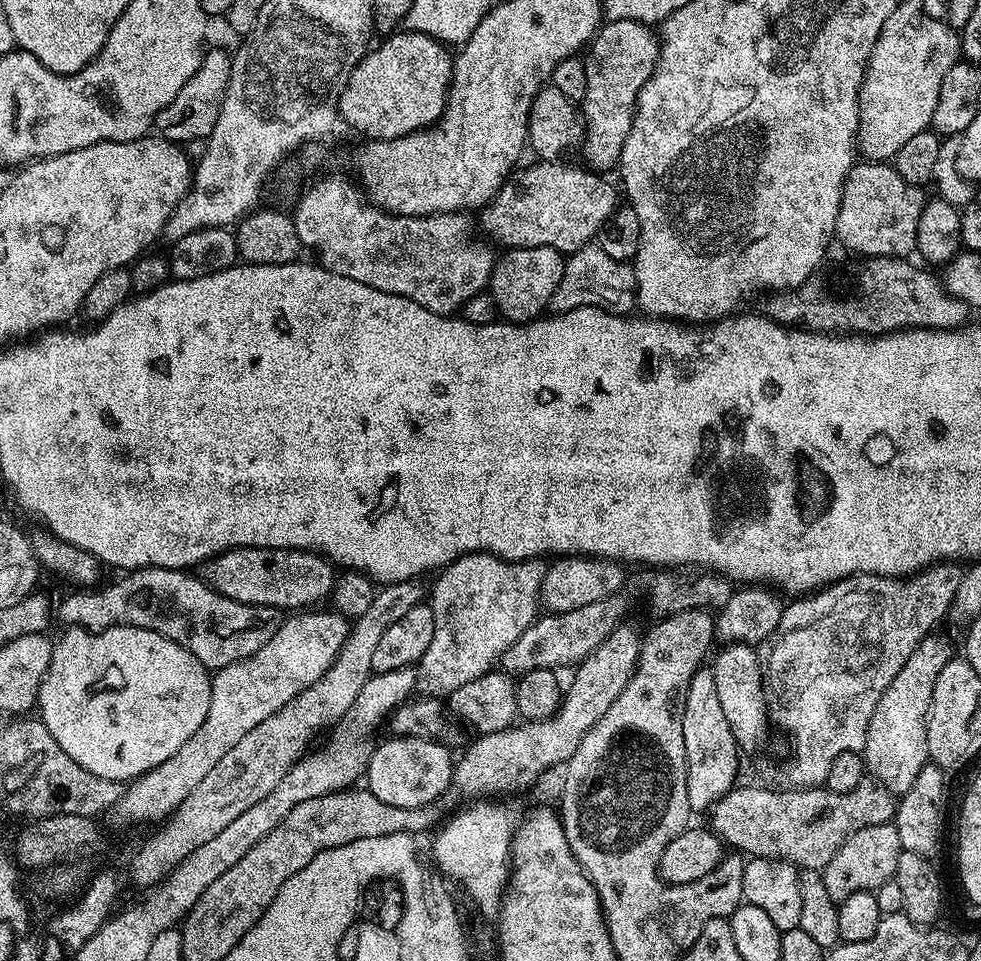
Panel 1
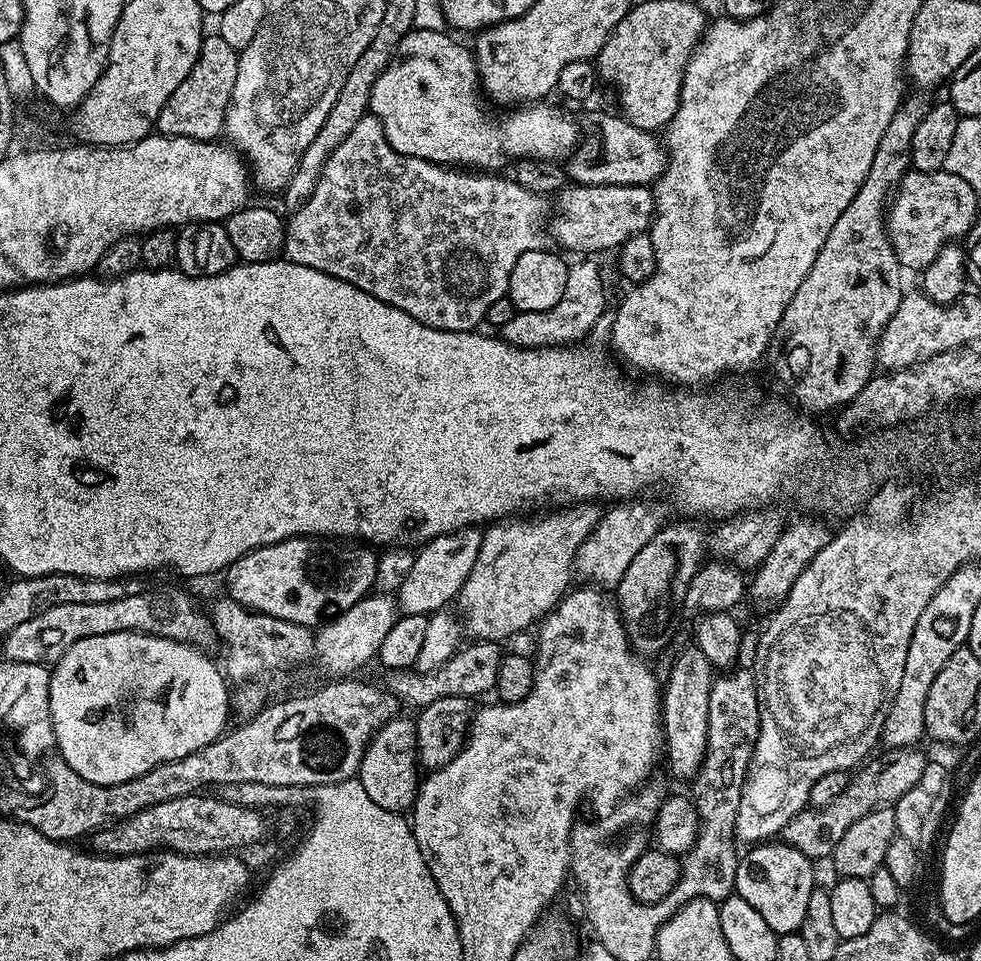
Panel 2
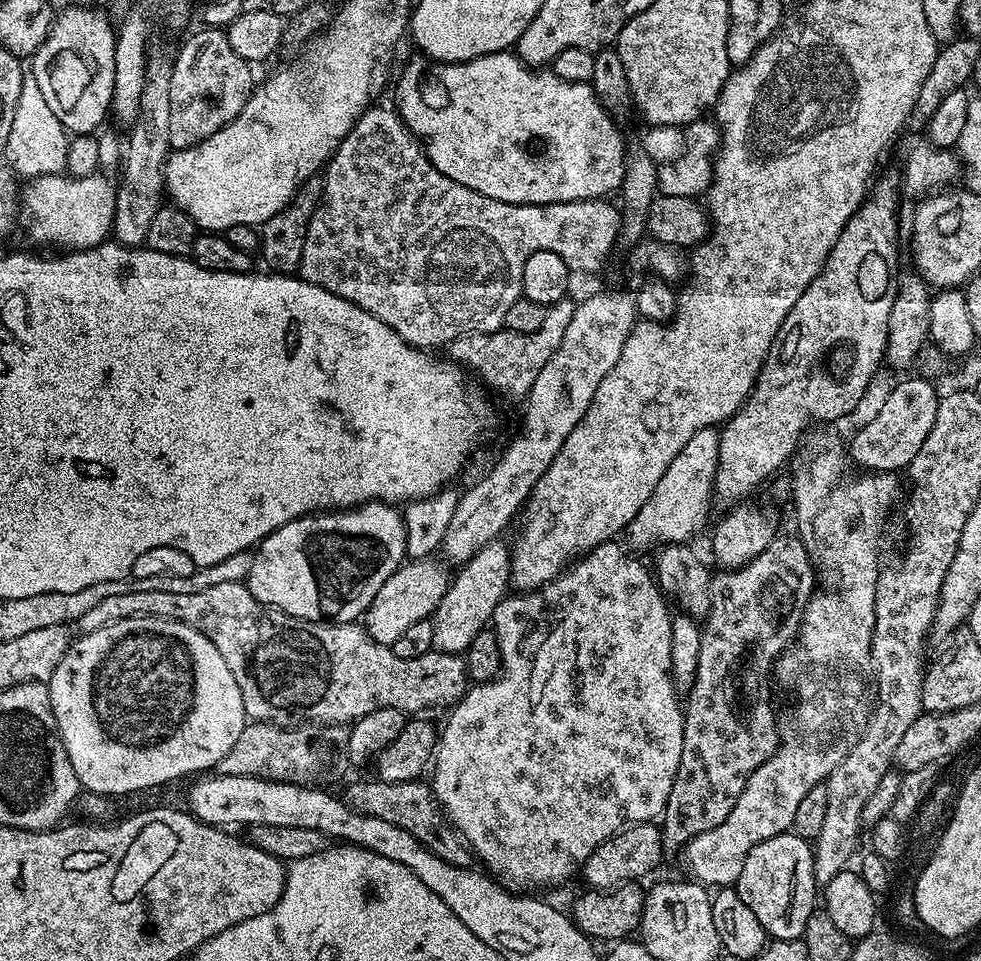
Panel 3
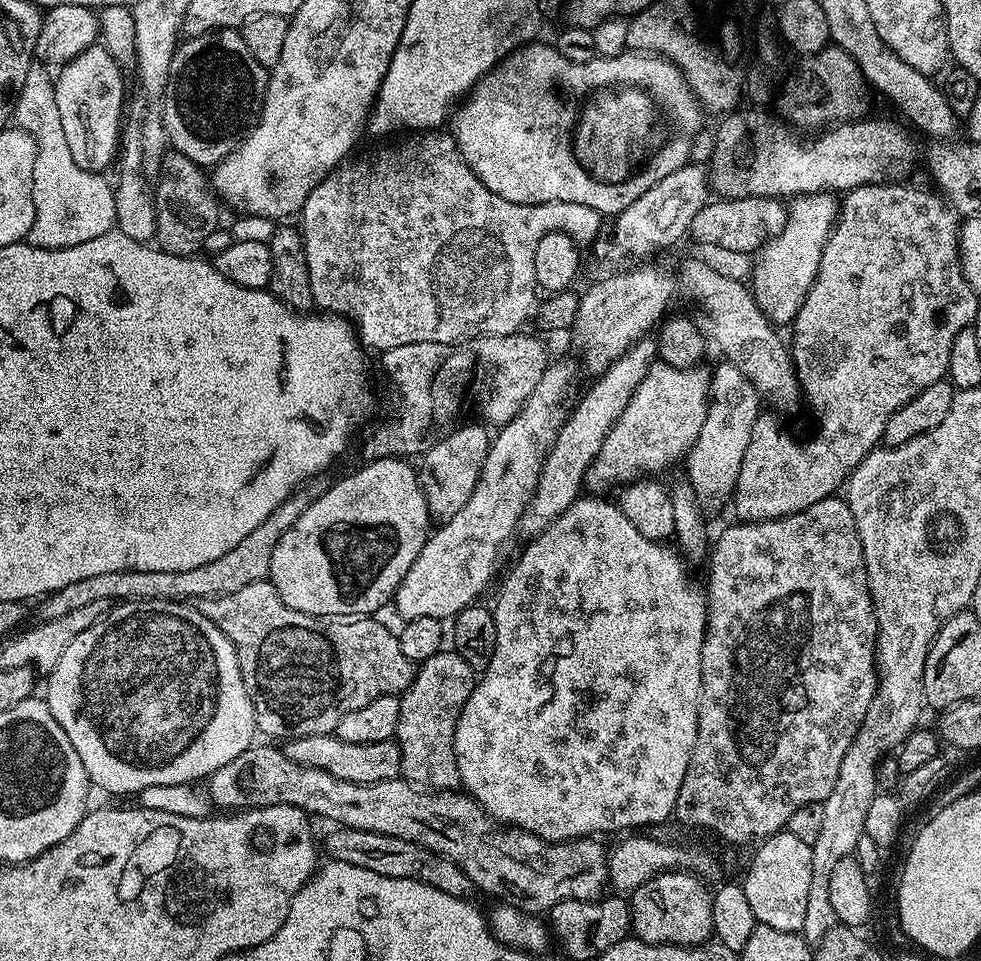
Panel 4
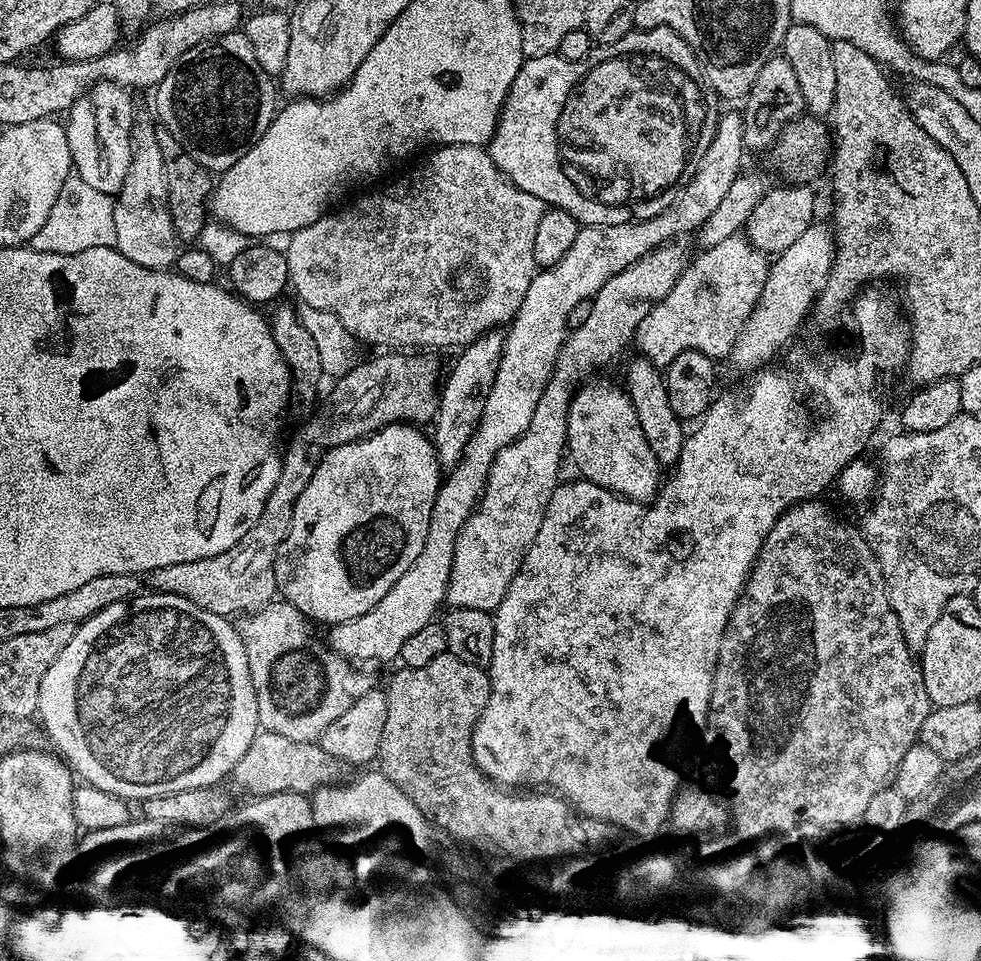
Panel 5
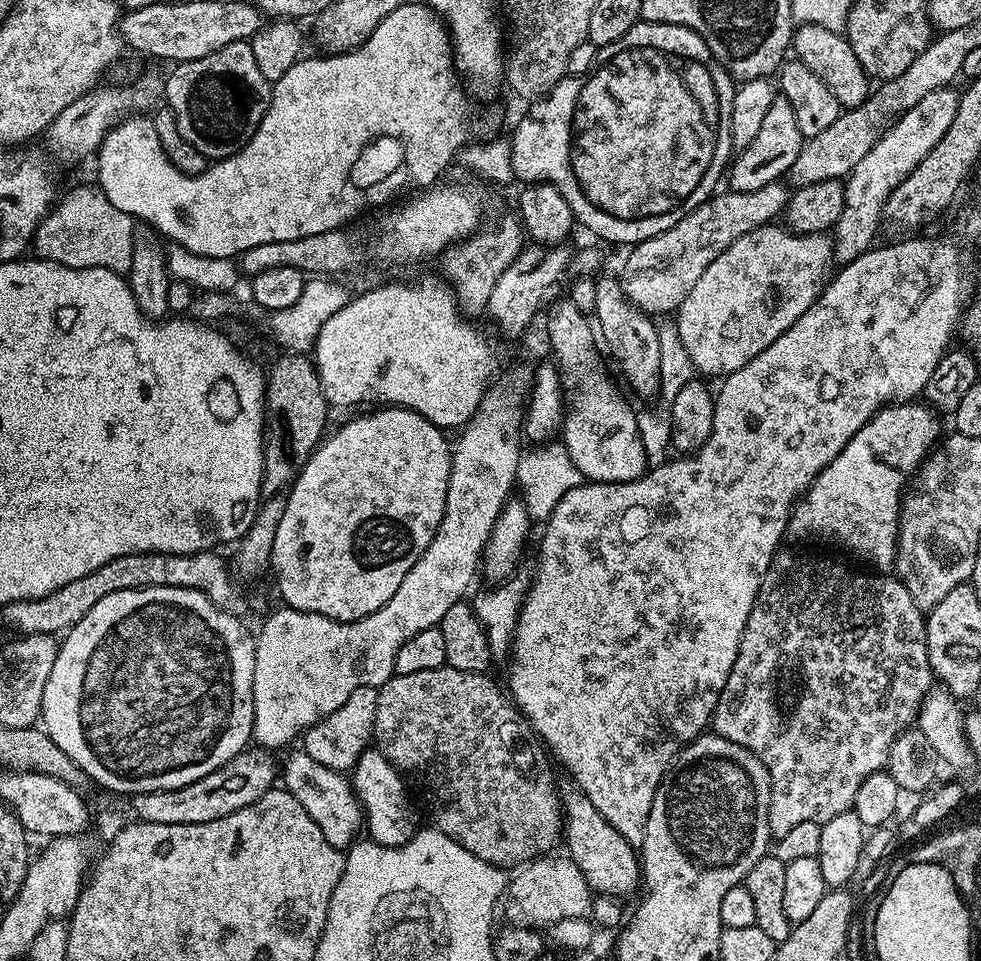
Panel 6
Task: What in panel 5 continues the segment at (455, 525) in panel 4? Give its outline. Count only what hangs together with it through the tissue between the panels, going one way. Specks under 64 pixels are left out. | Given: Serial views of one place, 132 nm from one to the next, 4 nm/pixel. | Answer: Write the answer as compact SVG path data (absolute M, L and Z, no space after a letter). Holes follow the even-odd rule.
M663 244L638 258L638 262L626 266L622 274L614 274L614 278L610 278L610 282L592 297L591 315L587 316L587 321L564 337L556 369L544 387L542 398L538 398L538 406L534 406L530 426L526 426L516 441L496 455L484 495L458 534L446 597L452 608L495 613L502 598L506 598L510 582L518 574L534 538L538 538L552 492L561 479L560 459L564 460L566 456L567 414L574 386L591 377L595 368L610 363L627 344L631 345L638 322L642 322L652 307L670 294L674 282L678 282L690 263L690 252L680 244Z

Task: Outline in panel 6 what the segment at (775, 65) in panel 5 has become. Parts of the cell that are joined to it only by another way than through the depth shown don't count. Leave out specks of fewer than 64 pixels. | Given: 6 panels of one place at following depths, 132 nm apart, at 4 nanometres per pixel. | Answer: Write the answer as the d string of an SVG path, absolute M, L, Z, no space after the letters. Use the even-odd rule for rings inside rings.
M778 96L770 110L766 110L766 119L762 122L758 135L754 137L754 142L735 153L736 161L728 172L727 187L734 192L749 192L777 183L781 179L780 175L783 172L785 175L794 166L805 139L802 130L798 130L798 122L794 119L794 110L790 110L790 102Z

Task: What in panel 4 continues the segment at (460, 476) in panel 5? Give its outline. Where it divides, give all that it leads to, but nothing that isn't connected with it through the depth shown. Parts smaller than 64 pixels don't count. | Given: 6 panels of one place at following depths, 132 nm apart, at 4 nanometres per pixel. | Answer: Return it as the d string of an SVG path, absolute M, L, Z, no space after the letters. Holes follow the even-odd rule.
M688 164L666 173L657 184L656 181L649 183L646 194L630 202L630 206L615 217L612 237L600 248L601 258L616 264L619 260L636 260L639 256L652 256L663 248L674 247L683 236L691 233L694 217L709 200L708 173L701 165L699 168L696 164Z

